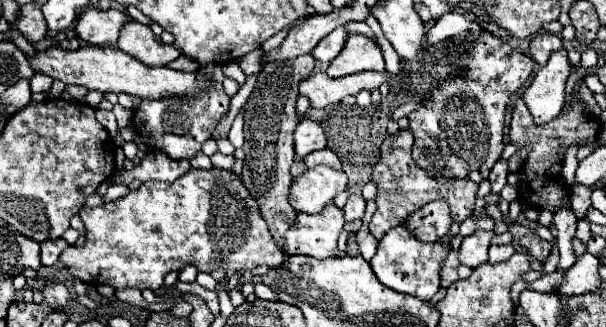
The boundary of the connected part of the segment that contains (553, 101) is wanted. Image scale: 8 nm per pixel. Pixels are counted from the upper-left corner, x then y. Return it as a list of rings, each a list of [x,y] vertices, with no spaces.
[[[559,50],[535,74],[531,86],[525,90],[523,100],[537,126],[547,124],[561,114],[569,72],[571,64],[567,60],[567,50]]]

